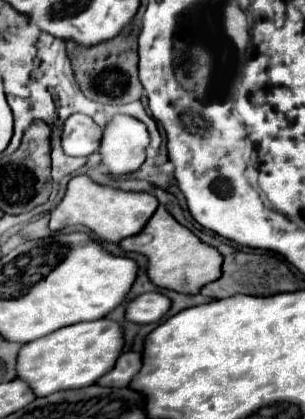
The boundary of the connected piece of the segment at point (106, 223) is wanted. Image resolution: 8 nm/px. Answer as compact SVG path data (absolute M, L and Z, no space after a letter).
M74 176L68 182L66 196L52 210L50 230L62 230L68 226L86 226L106 242L120 242L128 236L138 234L150 216L156 212L158 200L148 192L128 192L112 186L102 186L90 176Z

